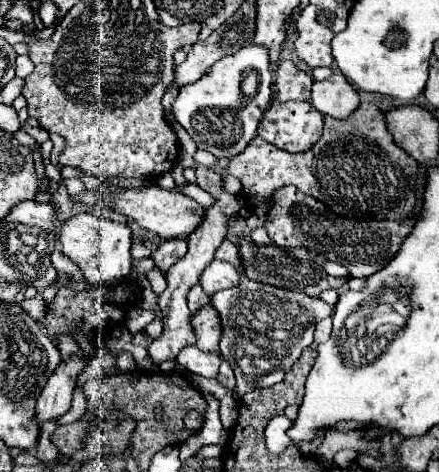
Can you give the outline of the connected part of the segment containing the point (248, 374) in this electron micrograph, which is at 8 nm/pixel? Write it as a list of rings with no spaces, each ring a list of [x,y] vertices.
[[[241,277],[235,289],[211,295],[209,303],[215,305],[215,311],[219,311],[221,317],[223,335],[219,349],[221,357],[231,365],[237,377],[237,389],[233,393],[235,399],[245,391],[271,387],[283,381],[285,371],[289,371],[303,349],[313,343],[315,323],[329,317],[333,311],[333,307],[323,299],[311,299],[305,293],[263,285],[245,277]]]

